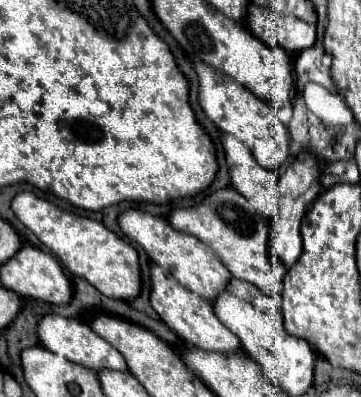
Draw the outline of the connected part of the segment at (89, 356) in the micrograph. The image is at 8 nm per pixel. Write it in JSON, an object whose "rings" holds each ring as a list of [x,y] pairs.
{"rings":[[[56,314],[42,316],[42,322],[38,322],[38,342],[46,350],[60,354],[74,364],[82,364],[90,370],[104,370],[104,368],[126,370],[126,362],[124,362],[122,354],[112,344],[108,344],[104,338],[100,338],[96,332],[92,332],[88,324],[84,324],[82,320],[76,320],[76,318],[62,318]]]}

